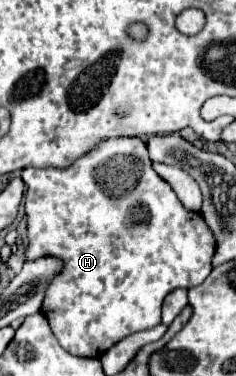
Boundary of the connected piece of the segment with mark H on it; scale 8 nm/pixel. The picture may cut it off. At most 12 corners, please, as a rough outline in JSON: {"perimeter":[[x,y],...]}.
{"perimeter":[[140,137],[26,167],[26,259],[72,355],[156,327],[212,233]]}

